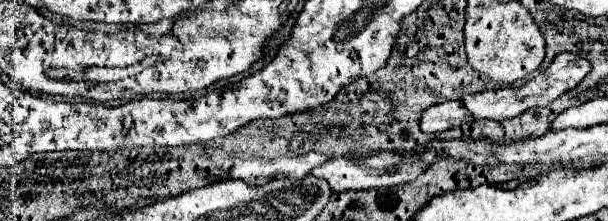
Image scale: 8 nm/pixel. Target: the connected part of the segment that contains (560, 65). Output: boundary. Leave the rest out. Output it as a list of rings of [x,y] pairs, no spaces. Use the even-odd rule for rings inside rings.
[[[558,53],[552,63],[548,65],[546,71],[536,73],[526,85],[516,87],[516,89],[490,89],[490,91],[482,91],[482,93],[472,93],[466,95],[462,99],[462,105],[472,113],[474,119],[496,119],[496,121],[504,121],[504,119],[514,119],[516,115],[524,113],[526,109],[532,107],[546,107],[550,101],[558,99],[562,93],[574,89],[590,71],[590,63],[574,53]]]

